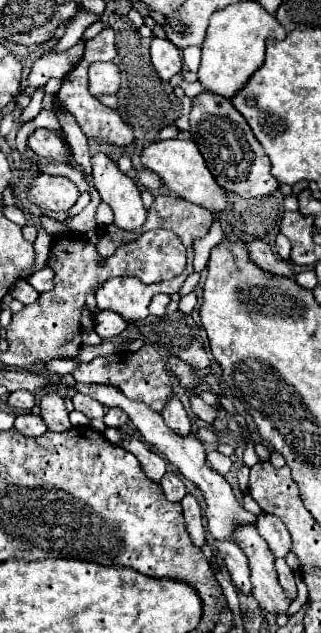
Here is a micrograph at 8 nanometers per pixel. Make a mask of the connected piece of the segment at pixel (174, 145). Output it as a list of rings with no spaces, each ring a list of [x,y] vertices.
[[[159,140],[159,142],[147,142],[143,144],[143,152],[141,152],[141,162],[145,168],[153,170],[155,174],[161,176],[163,184],[175,192],[175,196],[203,206],[211,212],[221,212],[221,208],[227,204],[225,192],[215,184],[211,172],[205,166],[205,160],[201,156],[201,152],[197,150],[197,144],[193,140]]]

